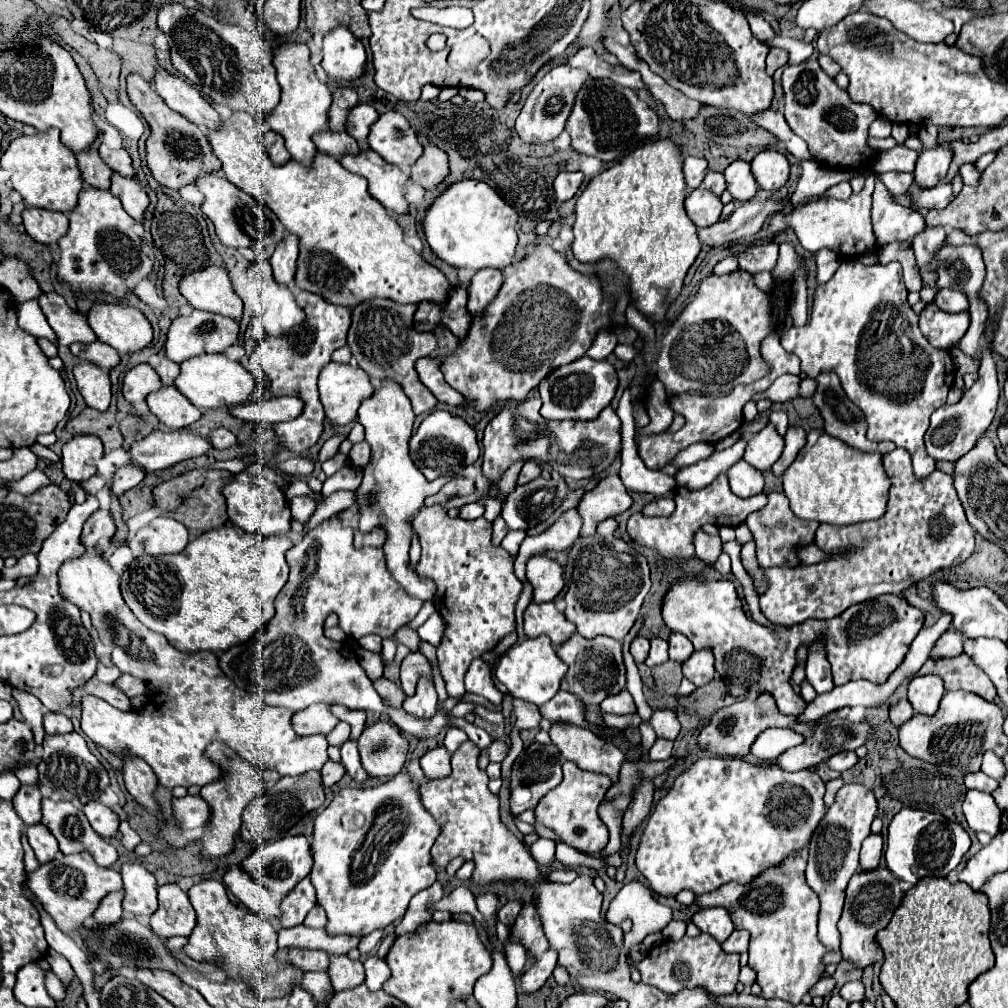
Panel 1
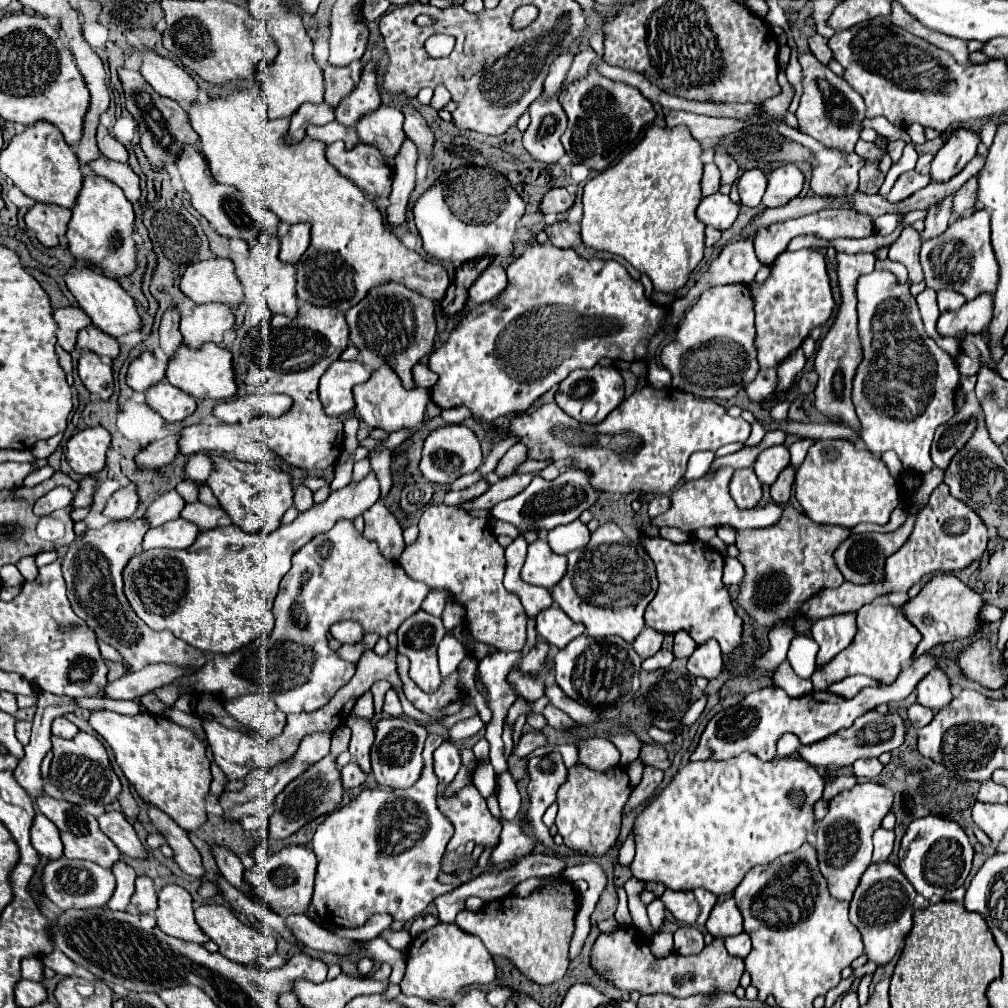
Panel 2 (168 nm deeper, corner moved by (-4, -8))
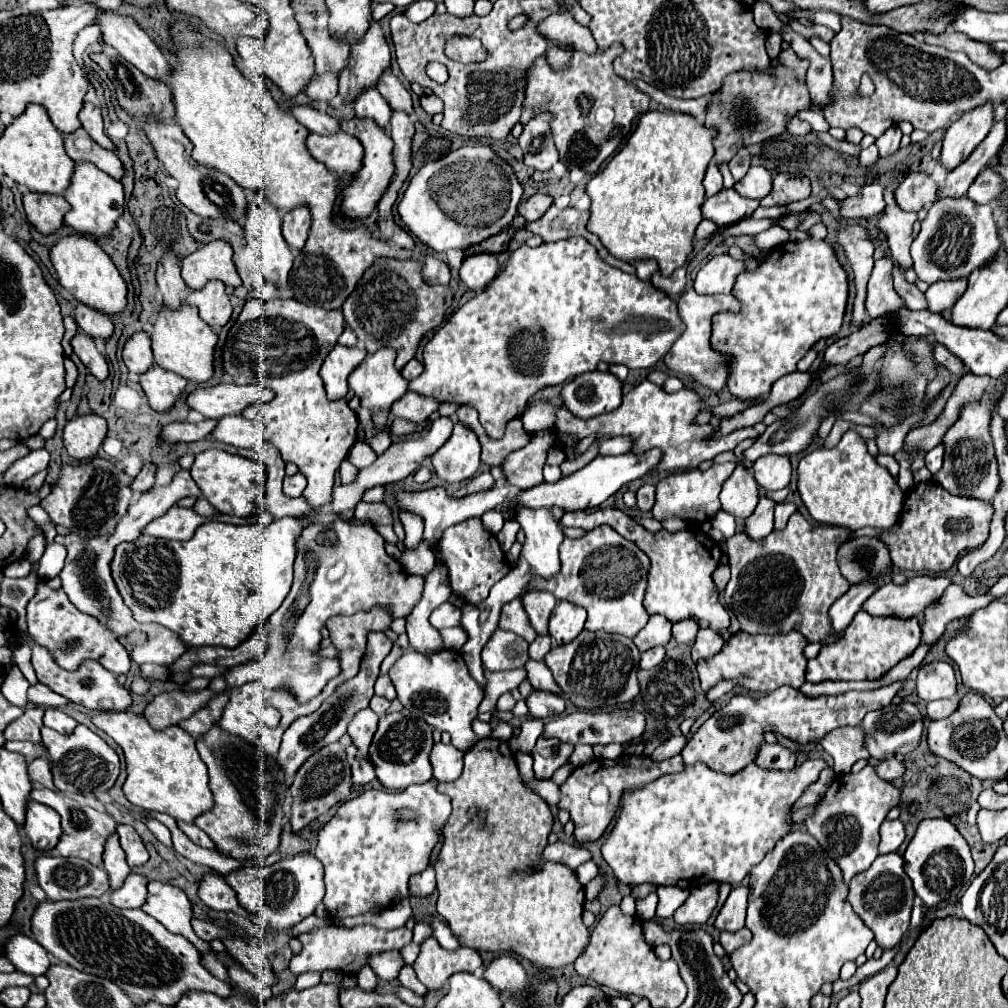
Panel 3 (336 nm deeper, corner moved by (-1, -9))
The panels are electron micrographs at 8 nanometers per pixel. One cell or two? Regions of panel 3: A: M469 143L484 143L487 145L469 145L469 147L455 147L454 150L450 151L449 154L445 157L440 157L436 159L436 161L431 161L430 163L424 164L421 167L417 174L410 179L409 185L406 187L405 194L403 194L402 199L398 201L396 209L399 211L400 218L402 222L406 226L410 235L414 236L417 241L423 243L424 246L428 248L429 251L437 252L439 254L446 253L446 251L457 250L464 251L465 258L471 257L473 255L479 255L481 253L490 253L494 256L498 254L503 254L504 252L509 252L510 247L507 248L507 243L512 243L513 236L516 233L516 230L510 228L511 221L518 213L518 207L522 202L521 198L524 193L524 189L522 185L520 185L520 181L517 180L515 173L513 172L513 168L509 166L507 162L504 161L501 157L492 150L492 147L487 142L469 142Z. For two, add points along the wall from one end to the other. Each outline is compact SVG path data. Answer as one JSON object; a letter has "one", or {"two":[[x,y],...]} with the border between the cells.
{"A":{"two":[[509,228],[504,228],[496,234],[463,250]]}}

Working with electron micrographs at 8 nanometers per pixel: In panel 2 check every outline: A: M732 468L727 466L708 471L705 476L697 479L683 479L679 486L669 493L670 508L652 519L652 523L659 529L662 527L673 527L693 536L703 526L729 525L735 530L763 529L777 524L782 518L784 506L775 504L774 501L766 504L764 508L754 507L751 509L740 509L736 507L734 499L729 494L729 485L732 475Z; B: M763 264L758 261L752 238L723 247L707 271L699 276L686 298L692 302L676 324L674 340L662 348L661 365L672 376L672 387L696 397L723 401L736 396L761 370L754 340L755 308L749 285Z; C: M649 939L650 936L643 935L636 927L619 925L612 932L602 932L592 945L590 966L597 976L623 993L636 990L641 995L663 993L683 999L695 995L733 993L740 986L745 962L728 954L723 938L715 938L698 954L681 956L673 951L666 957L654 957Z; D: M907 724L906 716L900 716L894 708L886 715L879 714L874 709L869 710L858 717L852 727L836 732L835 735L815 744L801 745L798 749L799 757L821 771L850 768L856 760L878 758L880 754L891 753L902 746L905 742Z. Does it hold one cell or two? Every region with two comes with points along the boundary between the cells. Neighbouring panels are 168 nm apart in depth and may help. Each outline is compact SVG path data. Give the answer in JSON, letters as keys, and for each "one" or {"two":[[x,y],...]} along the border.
{"A":"one","B":{"two":[[748,285],[743,283],[715,285],[706,289],[692,302]]},"C":"one","D":"one"}

